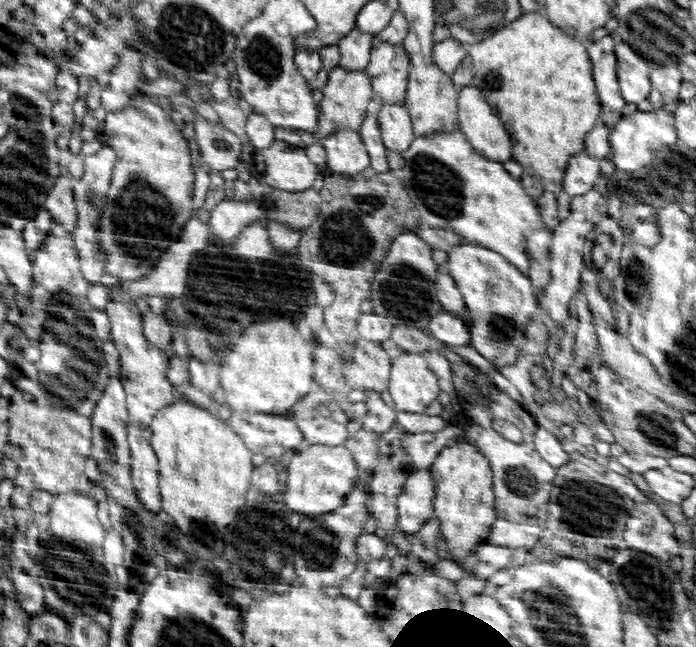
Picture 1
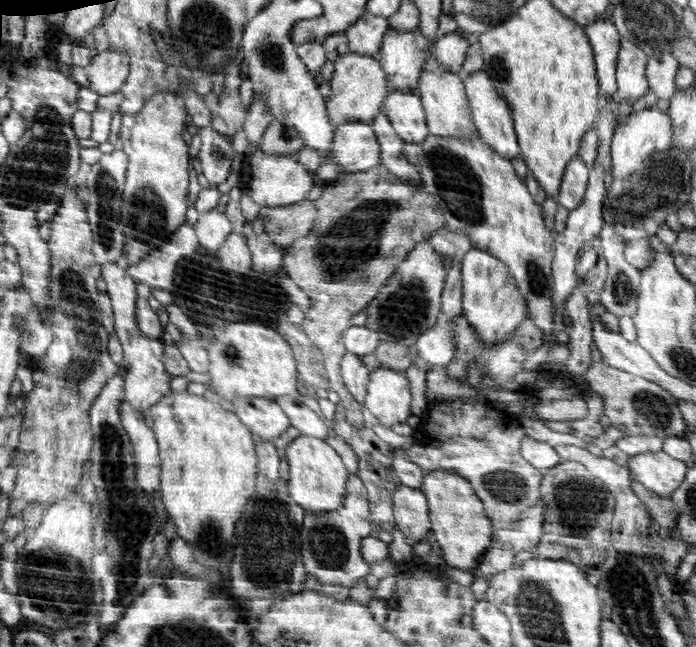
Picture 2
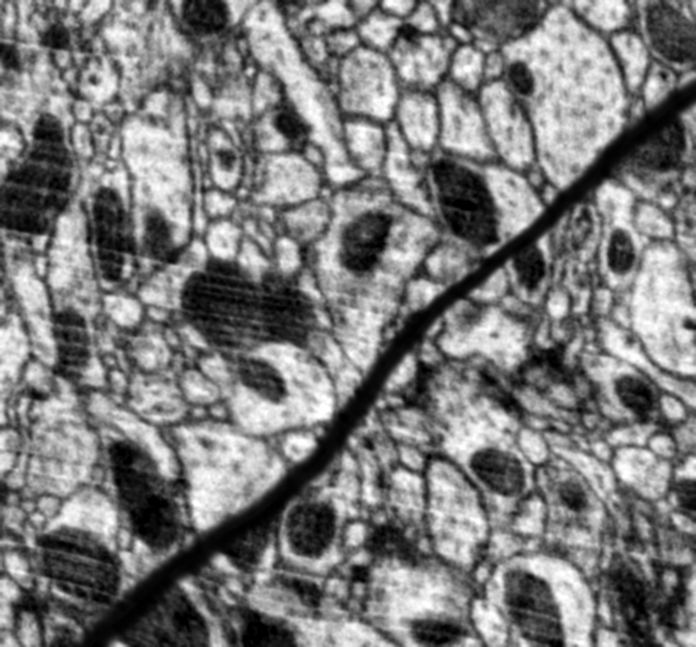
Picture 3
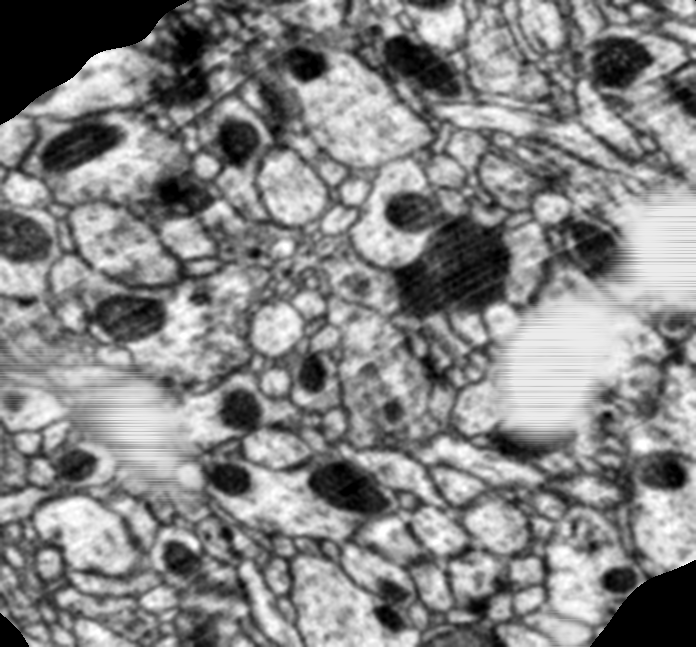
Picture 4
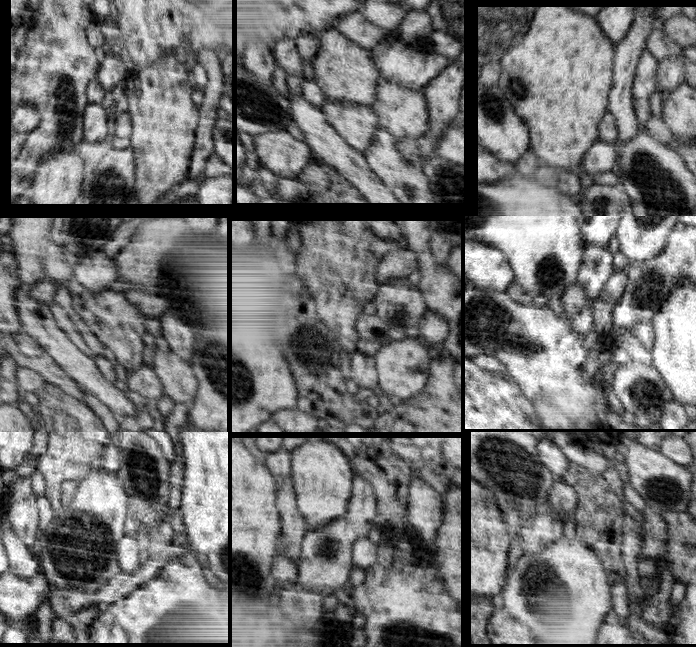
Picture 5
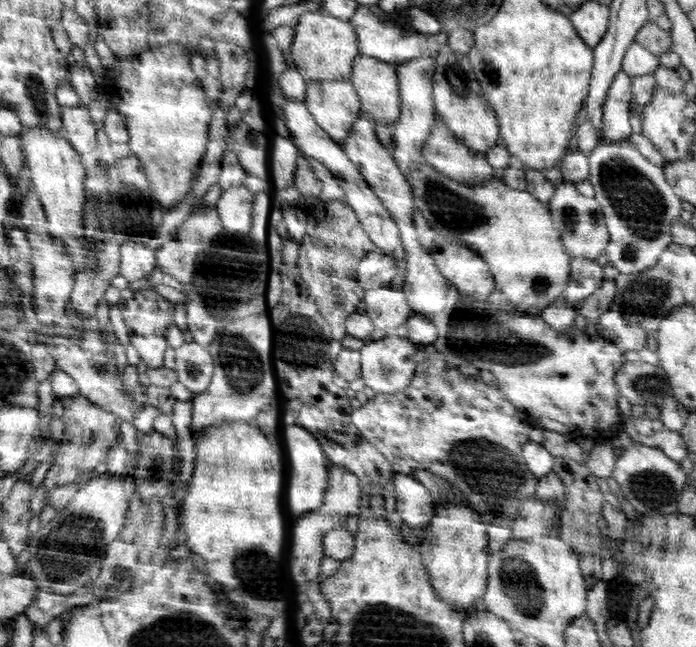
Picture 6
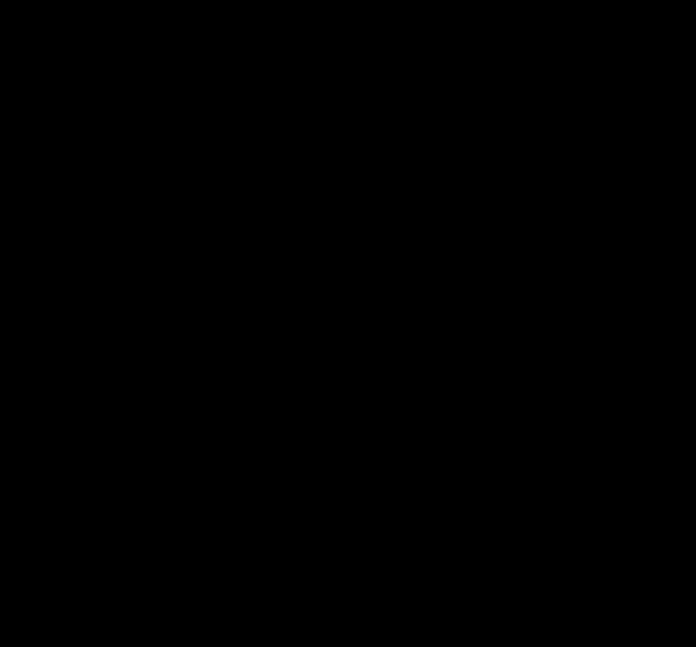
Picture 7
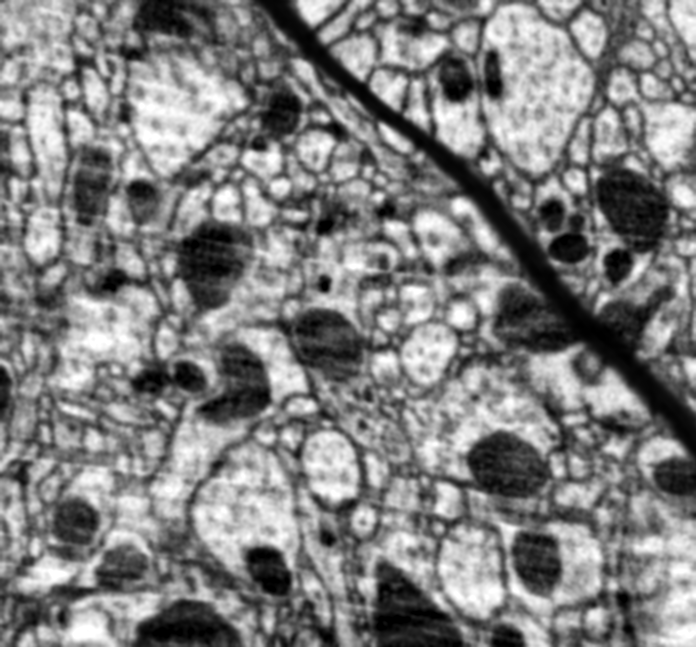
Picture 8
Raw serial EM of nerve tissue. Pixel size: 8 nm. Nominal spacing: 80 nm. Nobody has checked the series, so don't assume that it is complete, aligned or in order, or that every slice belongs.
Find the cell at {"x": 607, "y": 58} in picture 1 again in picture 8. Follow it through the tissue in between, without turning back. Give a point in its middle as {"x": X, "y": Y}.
{"x": 591, "y": 34}

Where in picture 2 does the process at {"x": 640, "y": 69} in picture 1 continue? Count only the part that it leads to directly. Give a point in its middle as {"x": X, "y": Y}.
{"x": 631, "y": 79}

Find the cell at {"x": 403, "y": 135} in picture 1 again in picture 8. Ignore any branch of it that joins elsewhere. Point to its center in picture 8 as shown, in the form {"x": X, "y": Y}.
{"x": 389, "y": 89}

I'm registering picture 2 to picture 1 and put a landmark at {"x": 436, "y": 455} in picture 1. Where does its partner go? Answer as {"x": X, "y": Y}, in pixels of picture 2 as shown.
{"x": 417, "y": 473}

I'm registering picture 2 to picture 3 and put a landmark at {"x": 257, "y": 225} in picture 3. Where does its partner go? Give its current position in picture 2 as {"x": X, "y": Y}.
{"x": 242, "y": 219}

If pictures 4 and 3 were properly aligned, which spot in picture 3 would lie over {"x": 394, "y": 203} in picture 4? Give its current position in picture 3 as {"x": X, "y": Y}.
{"x": 272, "y": 403}

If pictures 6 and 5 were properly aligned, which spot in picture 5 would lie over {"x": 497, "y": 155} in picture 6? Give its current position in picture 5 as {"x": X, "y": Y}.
{"x": 527, "y": 158}

